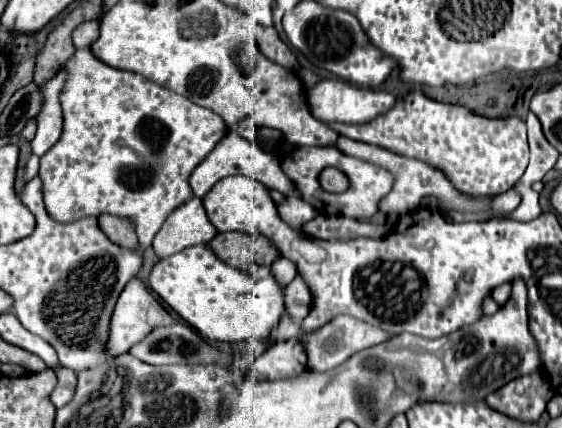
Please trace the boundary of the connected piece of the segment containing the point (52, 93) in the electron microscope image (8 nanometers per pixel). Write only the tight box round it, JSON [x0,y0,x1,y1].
[31,69,67,157]

